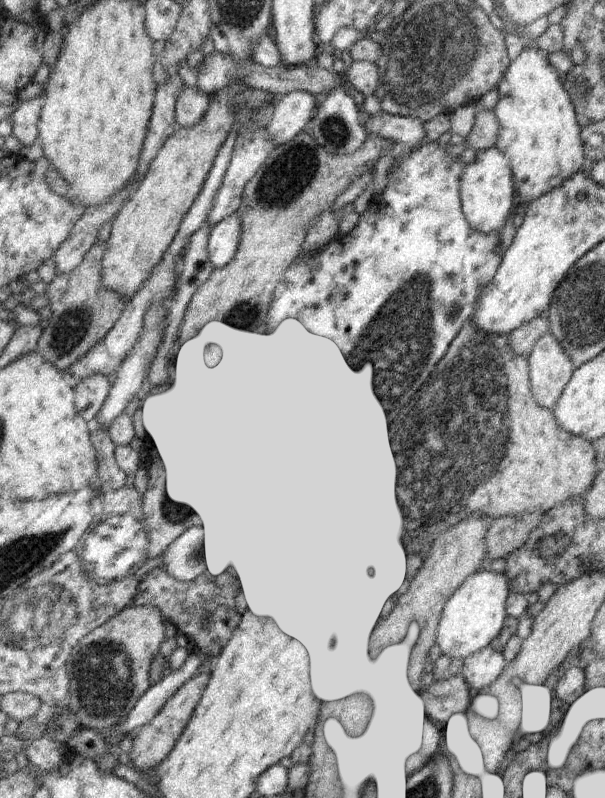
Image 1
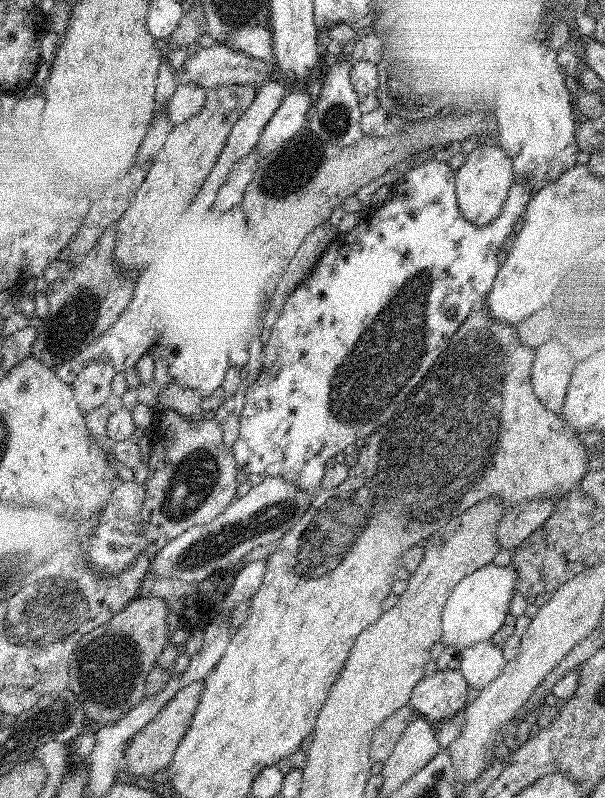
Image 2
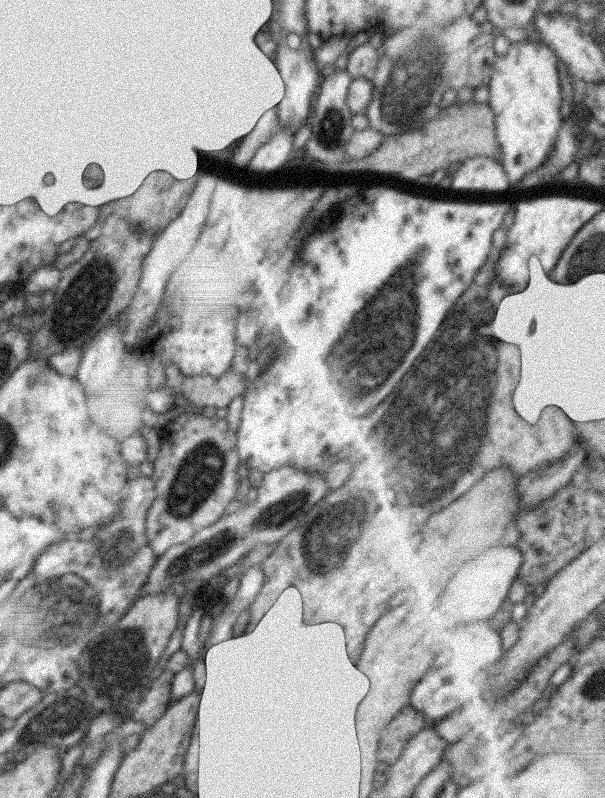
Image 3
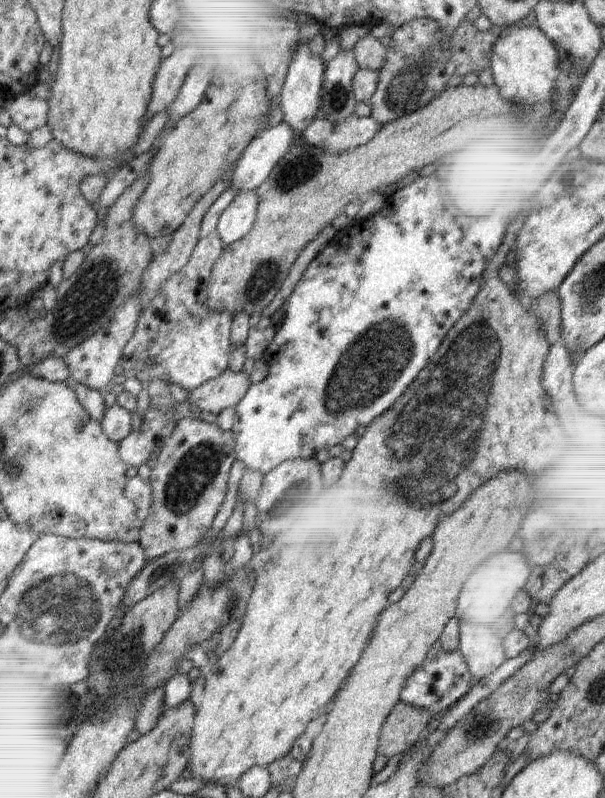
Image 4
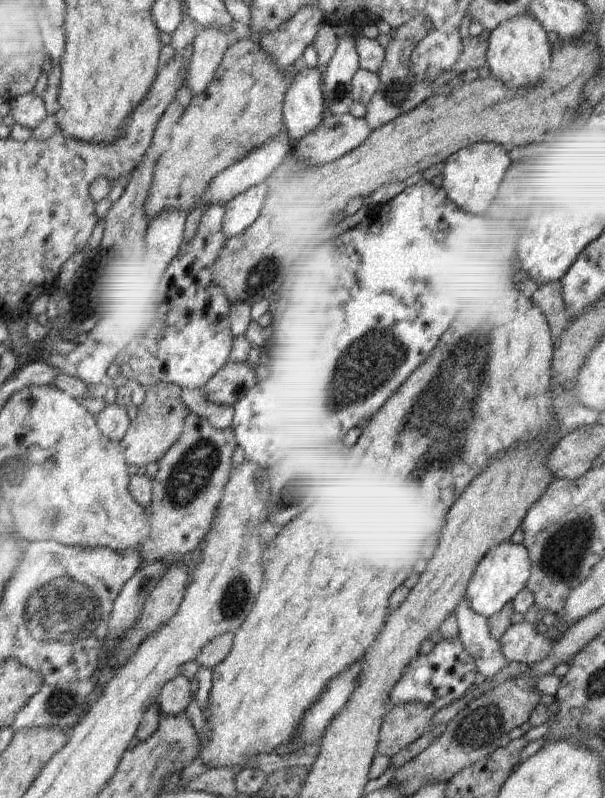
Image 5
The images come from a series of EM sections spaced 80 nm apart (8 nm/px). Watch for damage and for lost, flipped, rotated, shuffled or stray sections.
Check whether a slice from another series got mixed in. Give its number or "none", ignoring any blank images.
none

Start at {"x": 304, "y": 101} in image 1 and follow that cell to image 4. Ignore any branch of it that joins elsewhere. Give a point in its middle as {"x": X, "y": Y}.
{"x": 250, "y": 171}

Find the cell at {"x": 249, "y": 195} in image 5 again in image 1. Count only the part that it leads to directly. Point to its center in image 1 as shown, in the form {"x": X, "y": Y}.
{"x": 223, "y": 243}

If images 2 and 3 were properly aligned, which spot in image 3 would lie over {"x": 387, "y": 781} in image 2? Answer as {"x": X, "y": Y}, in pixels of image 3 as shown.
{"x": 391, "y": 784}

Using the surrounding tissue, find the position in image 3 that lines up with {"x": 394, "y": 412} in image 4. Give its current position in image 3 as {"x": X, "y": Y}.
{"x": 391, "y": 396}

